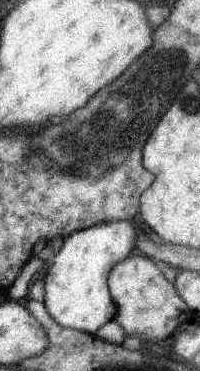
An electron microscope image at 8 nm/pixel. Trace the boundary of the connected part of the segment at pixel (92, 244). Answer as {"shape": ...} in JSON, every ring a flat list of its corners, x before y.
{"shape":[[118,220,97,223,80,231,72,232,63,238,62,247,50,257,50,265,48,265,47,272,43,277,43,304,50,317,59,326,95,335,94,333,98,331,99,327,113,319,115,303,107,286,107,277,116,263,136,252,134,250,135,235,130,221]]}

